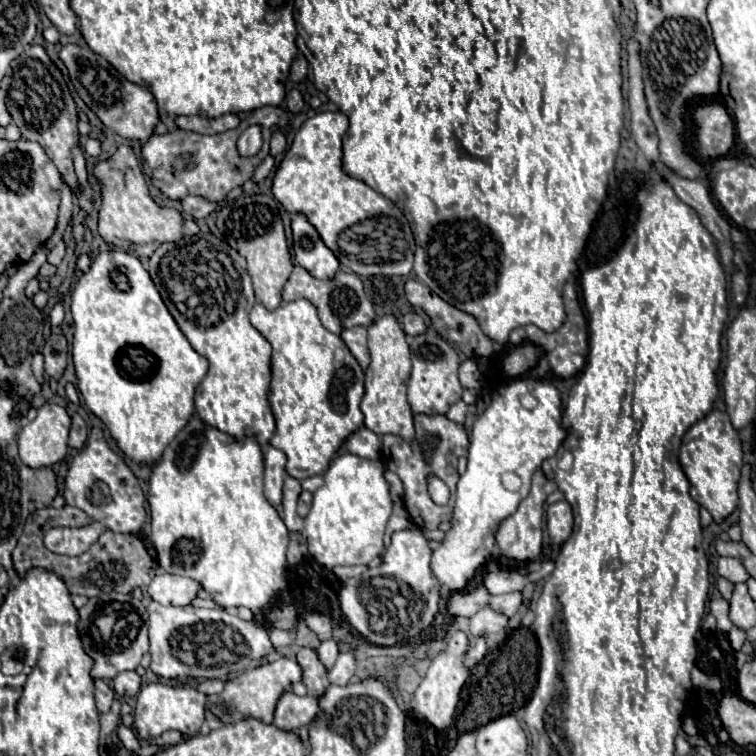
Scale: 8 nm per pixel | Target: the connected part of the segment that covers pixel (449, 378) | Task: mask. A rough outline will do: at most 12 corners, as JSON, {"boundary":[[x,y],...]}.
{"boundary":[[436,334],[408,338],[408,402],[446,414],[462,398],[456,350]]}

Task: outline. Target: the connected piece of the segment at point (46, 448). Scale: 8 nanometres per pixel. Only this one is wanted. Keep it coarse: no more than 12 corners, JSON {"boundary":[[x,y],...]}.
{"boundary":[[40,406],[18,436],[22,462],[64,460],[72,418],[64,406]]}

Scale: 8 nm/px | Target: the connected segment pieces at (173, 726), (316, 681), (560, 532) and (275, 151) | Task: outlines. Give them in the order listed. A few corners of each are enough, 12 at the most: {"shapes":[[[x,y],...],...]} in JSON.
{"shapes":[[[146,684],[134,728],[144,740],[166,730],[196,736],[206,694]],[[300,648],[302,684],[308,696],[324,696],[330,682],[324,664],[310,648]],[[566,500],[548,506],[550,538],[562,544],[572,532],[572,506]],[[276,132],[270,142],[270,154],[278,156],[286,150],[286,138]]]}

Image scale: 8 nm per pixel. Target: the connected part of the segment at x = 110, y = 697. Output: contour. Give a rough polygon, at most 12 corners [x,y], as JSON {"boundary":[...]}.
{"boundary":[[96,680],[96,706],[108,712],[114,690],[104,680]]}

